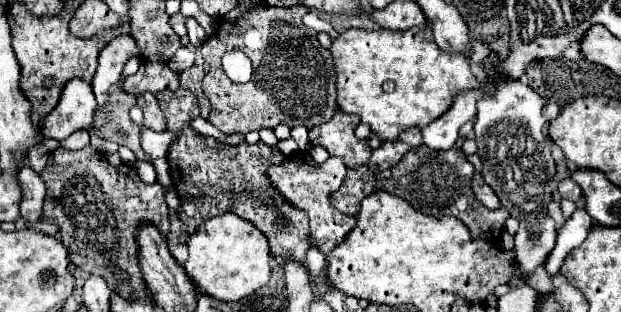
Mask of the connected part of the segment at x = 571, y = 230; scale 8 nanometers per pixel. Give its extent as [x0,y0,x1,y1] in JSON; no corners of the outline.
[544,207,592,275]

